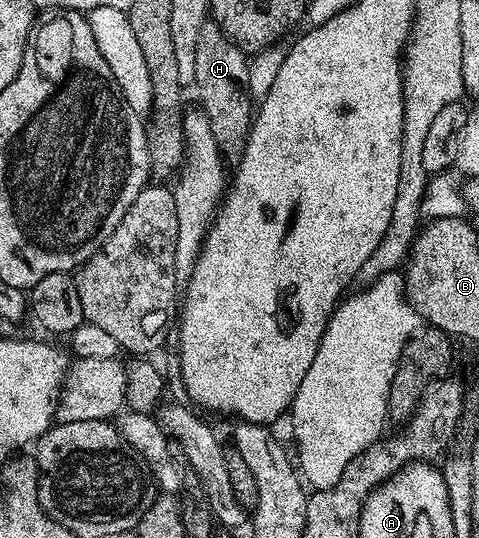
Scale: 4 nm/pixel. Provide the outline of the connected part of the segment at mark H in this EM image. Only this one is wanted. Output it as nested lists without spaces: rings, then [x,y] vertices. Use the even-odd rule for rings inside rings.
[[[214,21],[204,22],[201,37],[197,37],[193,87],[194,90],[199,90],[198,106],[209,121],[219,151],[231,165],[238,163],[242,157],[253,122],[253,103],[251,107],[251,99],[247,96],[247,82],[251,79],[247,59],[245,52],[236,43],[231,42]]]

